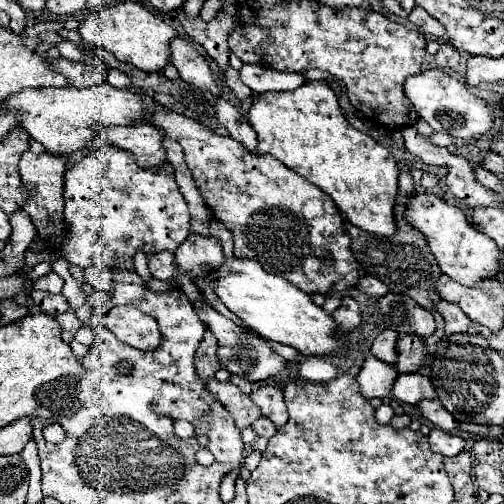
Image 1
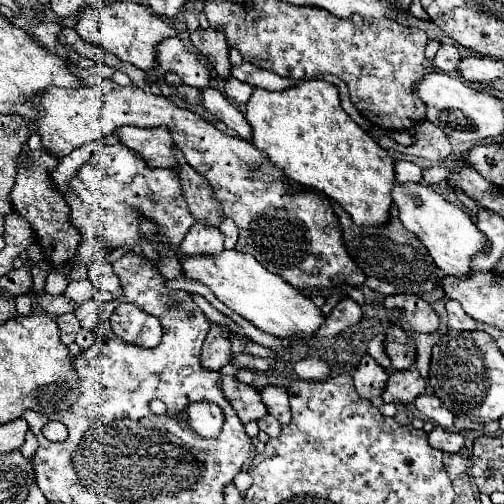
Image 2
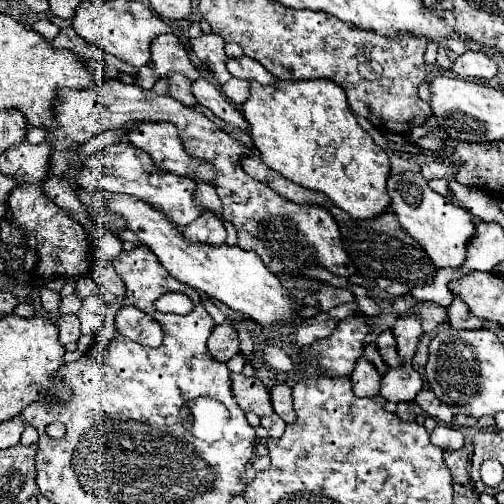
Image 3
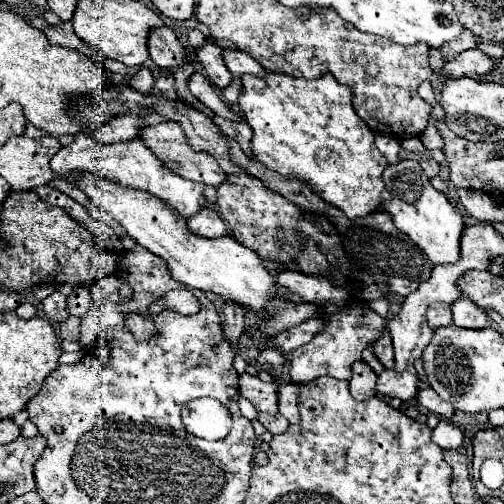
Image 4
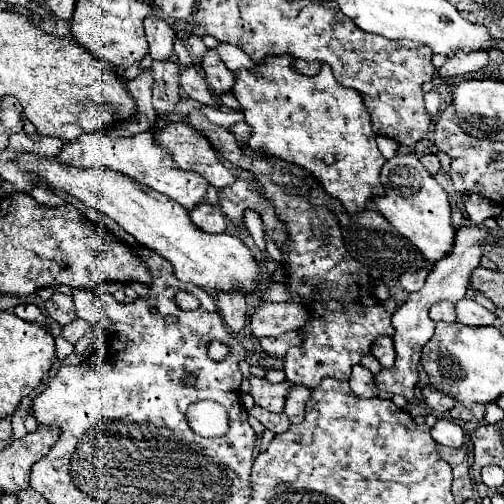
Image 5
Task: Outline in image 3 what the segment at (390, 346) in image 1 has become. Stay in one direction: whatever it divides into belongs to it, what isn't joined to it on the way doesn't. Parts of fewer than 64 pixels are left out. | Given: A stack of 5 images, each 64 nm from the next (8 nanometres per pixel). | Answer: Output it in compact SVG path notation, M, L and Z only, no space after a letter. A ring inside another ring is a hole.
M370 342L366 348L364 348L364 356L380 370L380 372L388 372L390 368L384 364L384 360L382 360L382 356L378 354L378 350L376 350L376 344L374 342Z

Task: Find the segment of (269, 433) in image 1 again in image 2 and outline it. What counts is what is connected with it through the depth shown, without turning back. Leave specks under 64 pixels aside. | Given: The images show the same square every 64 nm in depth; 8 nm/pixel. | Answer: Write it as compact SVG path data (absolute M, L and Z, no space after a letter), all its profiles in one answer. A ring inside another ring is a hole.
M266 414L264 418L258 420L258 428L260 428L262 432L266 432L270 438L276 438L276 436L280 434L280 428L282 428L282 426L280 426L280 422L278 422L276 418L272 418L272 416Z

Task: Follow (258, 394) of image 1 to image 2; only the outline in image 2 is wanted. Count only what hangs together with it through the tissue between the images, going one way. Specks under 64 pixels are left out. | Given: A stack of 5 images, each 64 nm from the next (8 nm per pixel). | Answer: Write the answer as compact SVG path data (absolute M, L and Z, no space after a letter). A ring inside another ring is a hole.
M264 386L260 390L260 398L264 406L268 408L268 414L272 414L280 424L288 424L290 408L288 408L288 392L280 386Z

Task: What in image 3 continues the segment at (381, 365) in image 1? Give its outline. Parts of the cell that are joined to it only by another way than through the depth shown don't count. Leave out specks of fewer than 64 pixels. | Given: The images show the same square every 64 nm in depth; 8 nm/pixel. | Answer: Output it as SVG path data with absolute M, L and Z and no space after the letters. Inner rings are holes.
M364 356L358 358L352 370L352 390L360 398L374 398L380 392L382 374Z

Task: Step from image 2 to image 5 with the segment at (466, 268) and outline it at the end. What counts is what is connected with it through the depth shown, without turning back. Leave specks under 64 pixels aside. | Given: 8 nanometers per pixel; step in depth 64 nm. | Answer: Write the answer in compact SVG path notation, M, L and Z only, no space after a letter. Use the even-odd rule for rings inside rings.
M398 152L392 160L382 166L382 186L386 196L374 198L378 212L404 236L408 238L428 262L438 262L452 252L456 228L450 218L448 196L442 186L426 172L420 160L412 154Z

